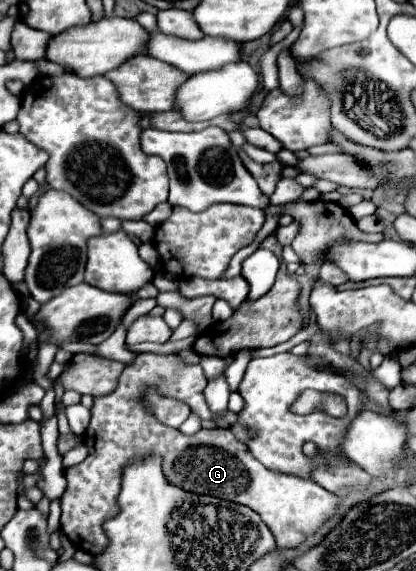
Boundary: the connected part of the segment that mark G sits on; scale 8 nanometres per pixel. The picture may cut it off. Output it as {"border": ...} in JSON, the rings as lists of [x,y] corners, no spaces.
{"border":[[[138,353],[136,359],[124,367],[116,389],[104,397],[94,397],[92,419],[84,433],[84,443],[90,455],[84,459],[84,463],[64,471],[68,487],[60,497],[60,525],[76,549],[88,551],[92,555],[102,553],[108,543],[102,523],[118,513],[116,497],[120,493],[122,467],[132,457],[152,453],[164,457],[164,473],[170,483],[186,491],[230,499],[254,509],[274,533],[278,547],[300,545],[306,535],[314,533],[324,523],[324,519],[334,513],[334,507],[338,505],[334,493],[322,489],[312,479],[290,477],[288,473],[276,473],[264,467],[230,431],[200,429],[196,435],[184,435],[178,429],[158,423],[140,403],[140,393],[144,387],[156,385],[160,393],[188,403],[192,411],[206,421],[206,413],[210,411],[202,401],[202,387],[206,387],[206,383],[208,381],[202,367],[186,365],[178,355]]]}

